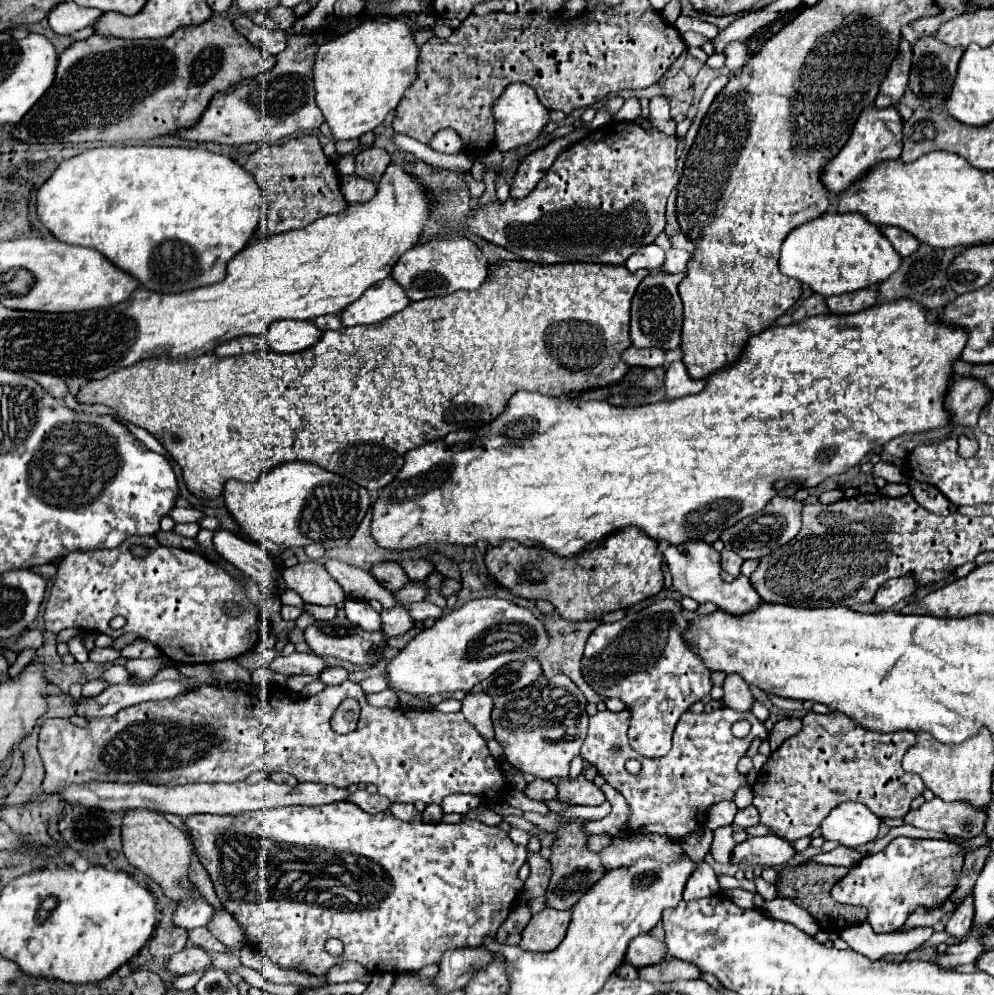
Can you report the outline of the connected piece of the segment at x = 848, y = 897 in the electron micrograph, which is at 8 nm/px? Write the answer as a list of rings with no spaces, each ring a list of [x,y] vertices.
[[[894,838],[882,852],[878,854],[868,854],[864,856],[858,864],[854,864],[850,868],[850,872],[838,880],[832,888],[832,898],[840,904],[854,904],[854,906],[862,906],[868,910],[866,922],[872,926],[872,930],[876,932],[894,932],[898,930],[908,916],[918,908],[938,908],[942,906],[948,896],[956,890],[956,878],[962,872],[964,866],[964,856],[966,852],[948,840],[936,840],[936,838]]]

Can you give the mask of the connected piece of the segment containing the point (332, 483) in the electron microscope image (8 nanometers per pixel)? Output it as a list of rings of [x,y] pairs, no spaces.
[[[286,462],[264,472],[254,484],[228,480],[224,504],[242,534],[256,542],[270,540],[286,548],[304,548],[314,542],[336,548],[352,538],[372,500],[362,486],[348,478],[310,462]]]

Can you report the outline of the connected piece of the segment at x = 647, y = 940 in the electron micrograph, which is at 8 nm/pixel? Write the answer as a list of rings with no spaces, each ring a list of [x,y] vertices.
[[[640,934],[630,942],[626,962],[640,968],[640,966],[650,966],[656,962],[662,962],[666,958],[666,946],[662,940],[652,938],[652,934]]]

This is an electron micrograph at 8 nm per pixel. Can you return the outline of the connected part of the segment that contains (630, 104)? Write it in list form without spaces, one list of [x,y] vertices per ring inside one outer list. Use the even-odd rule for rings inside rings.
[[[630,98],[624,102],[624,106],[614,114],[614,120],[624,122],[624,120],[636,120],[640,116],[640,104],[636,98]]]

